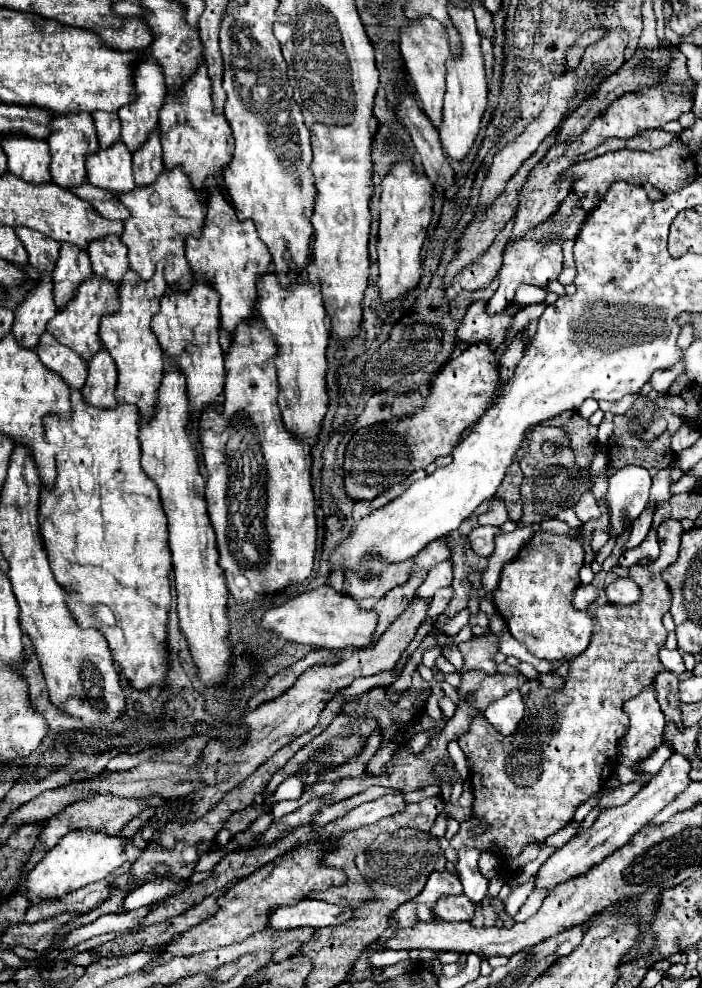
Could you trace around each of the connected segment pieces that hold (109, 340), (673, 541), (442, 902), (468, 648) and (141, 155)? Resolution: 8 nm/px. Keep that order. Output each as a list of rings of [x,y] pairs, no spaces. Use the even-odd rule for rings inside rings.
[[[162,266],[156,268],[150,280],[142,280],[138,272],[128,270],[118,288],[120,308],[112,314],[106,314],[100,324],[100,338],[104,342],[104,348],[110,352],[118,366],[116,398],[118,402],[136,404],[140,408],[142,420],[148,418],[148,412],[152,412],[152,402],[156,400],[156,386],[160,386],[160,378],[164,372],[164,352],[156,334],[150,328],[150,320],[152,314],[156,314],[158,300],[162,298],[166,288],[168,284],[164,280]]]
[[[664,520],[658,526],[658,558],[646,566],[635,564],[629,568],[628,577],[642,588],[642,600],[632,606],[604,604],[594,608],[596,632],[588,648],[570,660],[564,686],[528,692],[524,696],[526,716],[514,734],[502,736],[482,714],[472,718],[468,732],[458,738],[458,744],[472,762],[474,820],[460,824],[450,846],[460,848],[464,842],[472,842],[472,846],[484,850],[488,842],[496,840],[506,846],[502,852],[504,860],[510,860],[526,844],[542,842],[566,826],[574,810],[598,794],[602,784],[612,778],[618,764],[616,746],[624,730],[628,730],[628,716],[622,704],[648,686],[662,670],[658,660],[658,650],[666,642],[662,616],[668,612],[672,598],[661,572],[677,560],[682,532],[676,520]],[[536,756],[540,764],[538,774]],[[478,822],[488,824],[488,830],[474,834],[472,840],[470,832]]]
[[[442,894],[436,900],[436,904],[432,908],[432,914],[440,920],[446,920],[446,922],[462,922],[462,920],[472,920],[474,906],[464,896]]]
[[[488,632],[484,636],[486,640],[490,640],[492,644],[480,644],[480,636],[474,636],[468,642],[462,642],[458,648],[462,652],[464,658],[464,666],[460,670],[460,674],[468,672],[468,670],[482,670],[486,674],[496,674],[496,664],[492,660],[492,654],[498,650],[496,646],[496,636],[492,632]]]
[[[156,126],[146,142],[134,152],[134,180],[140,186],[154,182],[164,170],[162,160],[162,144],[160,144],[160,128]]]

